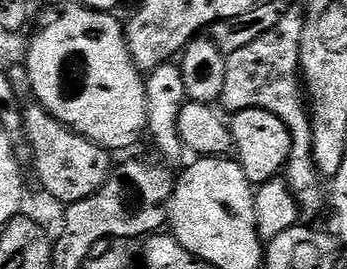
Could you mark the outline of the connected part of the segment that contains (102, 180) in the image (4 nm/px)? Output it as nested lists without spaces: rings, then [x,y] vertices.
[[[40,105],[27,106],[23,113],[23,133],[25,141],[30,144],[32,166],[38,173],[38,183],[61,205],[69,205],[76,201],[84,201],[84,197],[92,197],[106,183],[106,178],[112,174],[110,167],[111,152],[96,145],[92,140],[85,139],[62,123],[52,113],[48,113]]]

